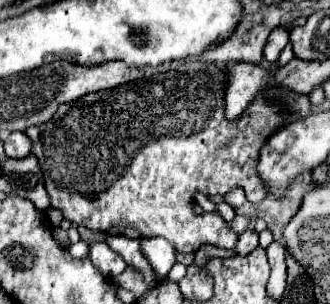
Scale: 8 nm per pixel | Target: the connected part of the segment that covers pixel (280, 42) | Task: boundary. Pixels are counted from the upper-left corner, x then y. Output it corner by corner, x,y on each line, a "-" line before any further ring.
280,28
280,30
274,30
274,34
270,34
268,42
266,42
266,48
264,48
264,60
268,62
276,62
280,52
284,50
284,46
288,44
288,30
286,28

